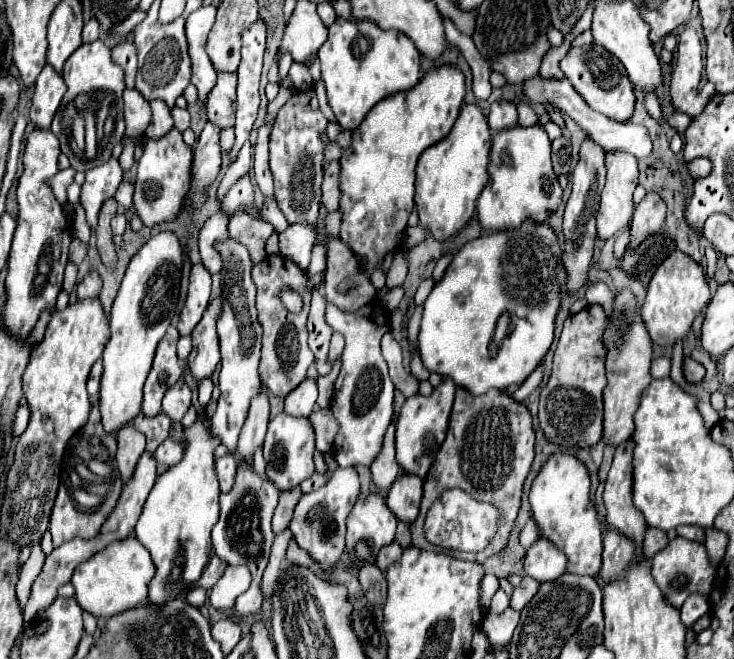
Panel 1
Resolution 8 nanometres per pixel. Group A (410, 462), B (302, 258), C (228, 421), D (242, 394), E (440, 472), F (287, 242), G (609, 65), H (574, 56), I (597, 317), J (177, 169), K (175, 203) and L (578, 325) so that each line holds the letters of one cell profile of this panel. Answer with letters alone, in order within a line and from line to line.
A
B F
C D
E
G H
I L
J K

